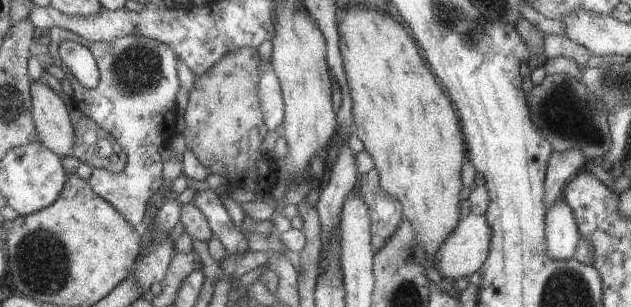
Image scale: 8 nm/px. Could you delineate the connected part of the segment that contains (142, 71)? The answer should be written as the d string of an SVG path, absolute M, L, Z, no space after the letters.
M52 27L49 32L49 44L47 45L48 53L53 59L53 63L57 67L62 67L62 63L60 62L60 58L58 56L58 45L64 41L72 41L78 43L79 45L85 46L93 56L95 60L97 69L98 69L98 84L95 86L95 89L85 89L78 81L74 79L70 79L71 89L73 90L71 96L71 104L73 104L74 108L77 108L79 112L81 112L85 117L88 117L92 122L95 122L97 126L99 126L102 130L105 130L108 134L113 136L113 139L122 147L124 154L126 155L125 167L119 173L109 173L104 169L95 169L91 168L91 176L86 180L87 185L93 190L94 194L97 194L97 197L100 197L102 200L105 200L108 204L111 204L112 208L115 208L123 216L123 219L130 223L133 227L137 226L143 220L143 216L145 213L146 206L148 204L149 198L156 192L163 190L165 181L162 179L162 162L160 158L160 154L157 152L159 148L165 148L167 146L167 142L175 135L174 128L176 124L176 101L175 94L177 94L179 86L179 80L177 79L177 68L175 65L177 64L176 55L165 45L150 39L143 39L142 37L128 35L125 37L115 38L111 41L89 41L88 39L79 37L78 35L72 34L67 30Z

